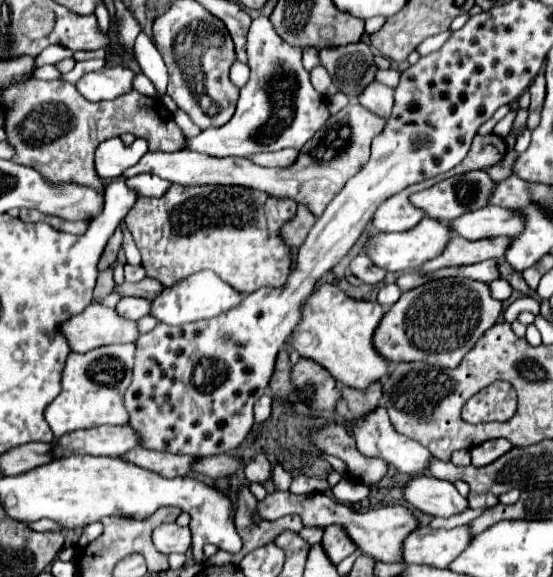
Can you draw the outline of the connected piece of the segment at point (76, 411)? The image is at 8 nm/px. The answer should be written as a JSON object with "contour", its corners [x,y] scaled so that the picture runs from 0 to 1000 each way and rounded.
{"contour":[[[244,596],[179,600],[154,614],[125,614],[110,652],[110,683],[81,711],[81,728],[99,759],[121,749],[157,745],[186,735],[230,735],[233,714],[226,714],[222,683],[237,666],[237,645],[244,627]]]}

